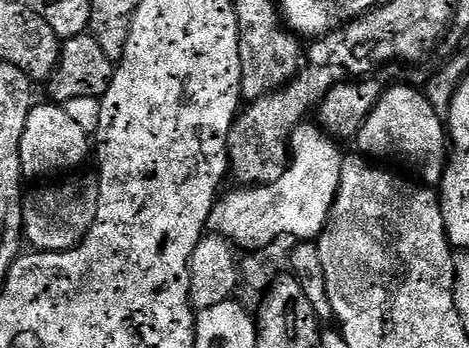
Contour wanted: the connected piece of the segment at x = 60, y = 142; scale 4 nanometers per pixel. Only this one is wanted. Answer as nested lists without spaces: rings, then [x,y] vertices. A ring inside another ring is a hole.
[[[47,101],[48,103],[39,102],[28,115],[28,122],[24,127],[23,138],[20,141],[20,163],[23,178],[27,180],[36,179],[56,171],[70,169],[85,161],[86,157],[91,156],[92,141],[90,135],[84,131],[77,122],[68,115],[65,106]]]

